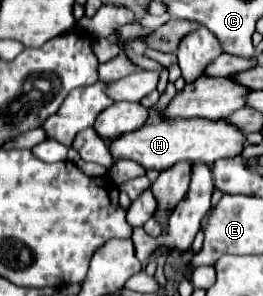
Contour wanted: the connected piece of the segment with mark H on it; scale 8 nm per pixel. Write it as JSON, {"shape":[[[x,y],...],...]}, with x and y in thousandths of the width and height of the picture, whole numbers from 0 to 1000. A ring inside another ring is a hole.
{"shape":[[[654,399],[646,412],[608,419],[555,419],[494,453],[449,459],[418,486],[418,520],[433,541],[510,541],[540,554],[555,574],[586,568],[601,581],[654,568],[669,547],[776,547],[814,554],[844,534],[890,534],[920,520],[935,459],[859,399],[844,405],[791,405],[791,399]]]}

